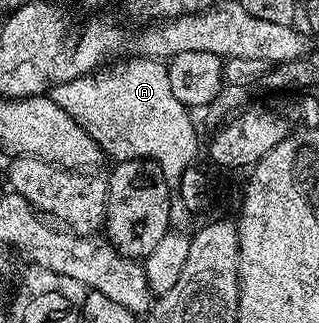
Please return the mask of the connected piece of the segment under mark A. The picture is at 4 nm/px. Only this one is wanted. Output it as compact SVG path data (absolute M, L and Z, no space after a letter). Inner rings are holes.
M134 58L131 64L110 72L107 76L91 74L81 76L67 84L53 89L52 99L79 124L85 128L99 144L107 157L119 160L155 160L171 182L181 181L183 174L195 163L198 156L198 132L194 129L191 109L181 104L174 93L175 81L170 80L170 72L165 63L150 58Z

